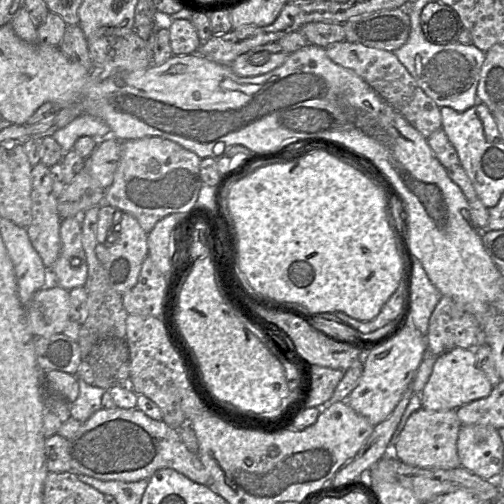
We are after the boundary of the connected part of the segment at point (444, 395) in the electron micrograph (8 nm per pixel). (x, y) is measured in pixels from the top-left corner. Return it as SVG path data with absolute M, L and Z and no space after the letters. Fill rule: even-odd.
M456 347L438 356L421 394L422 408L430 411L457 410L472 401L487 397L492 385L477 367L474 349Z

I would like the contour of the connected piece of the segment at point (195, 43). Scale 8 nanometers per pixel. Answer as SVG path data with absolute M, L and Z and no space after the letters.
M166 18L166 24L161 24L160 27L167 27L170 31L170 46L173 55L189 55L198 52L202 40L190 20Z

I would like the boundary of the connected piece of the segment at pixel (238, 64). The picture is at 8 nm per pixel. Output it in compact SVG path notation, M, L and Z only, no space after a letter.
M277 41L263 44L239 55L231 69L242 77L266 74L281 66L291 53L285 52Z

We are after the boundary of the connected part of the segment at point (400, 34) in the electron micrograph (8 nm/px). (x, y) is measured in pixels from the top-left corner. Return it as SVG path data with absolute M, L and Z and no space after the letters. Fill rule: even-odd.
M404 8L363 14L342 25L346 41L392 52L406 43L410 33L410 17Z

